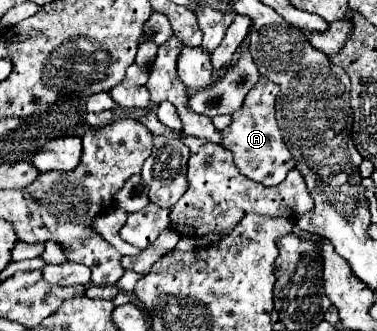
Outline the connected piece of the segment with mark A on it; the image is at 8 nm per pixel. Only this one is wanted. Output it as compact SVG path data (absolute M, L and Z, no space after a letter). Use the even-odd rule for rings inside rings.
M261 77L259 83L249 91L243 107L231 115L231 125L221 131L223 147L233 153L239 171L243 171L245 177L263 185L279 185L287 177L287 173L295 169L293 155L289 153L275 119L277 93L279 87L275 87L275 83L271 83L267 77Z

